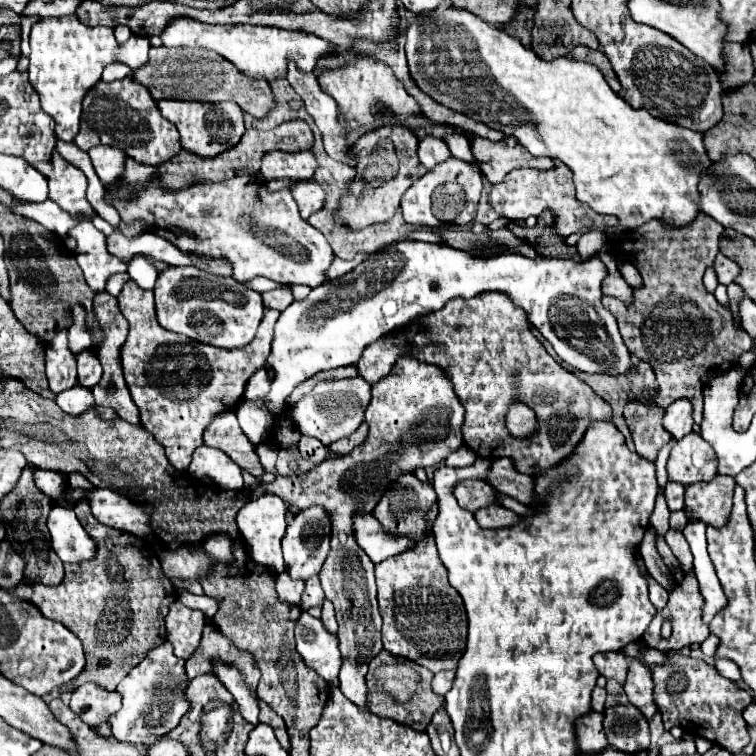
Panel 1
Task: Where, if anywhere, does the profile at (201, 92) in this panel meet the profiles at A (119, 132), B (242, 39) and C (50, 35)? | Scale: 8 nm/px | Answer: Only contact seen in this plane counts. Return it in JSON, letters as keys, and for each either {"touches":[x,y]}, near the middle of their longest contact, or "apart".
{"A":{"touches":[143,87]},"B":{"touches":[219,55]},"C":{"touches":[147,61]}}

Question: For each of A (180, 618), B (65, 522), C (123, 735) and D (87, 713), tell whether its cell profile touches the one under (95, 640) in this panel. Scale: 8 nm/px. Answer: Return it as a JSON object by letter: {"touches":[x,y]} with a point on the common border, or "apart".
{"A":{"touches":[164,620]},"B":{"touches":[89,535]},"C":{"touches":[139,663]},"D":{"touches":[96,684]}}

